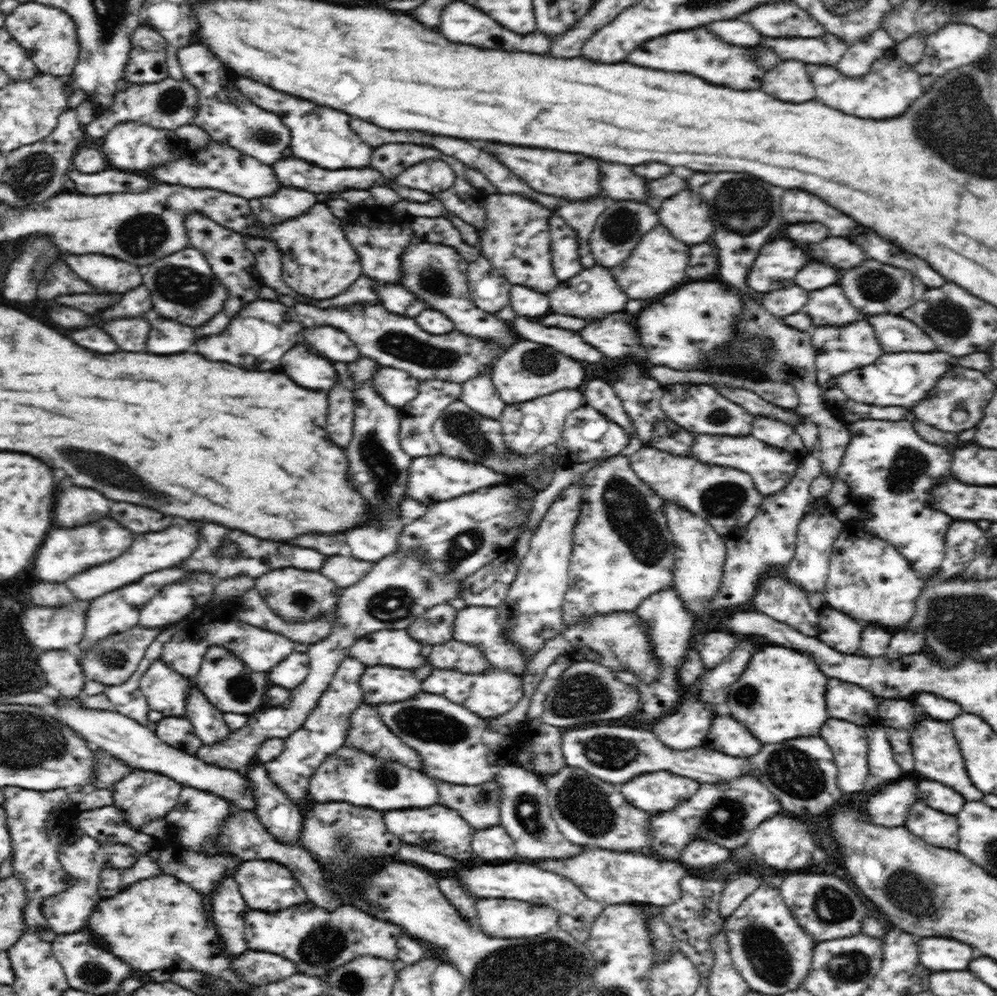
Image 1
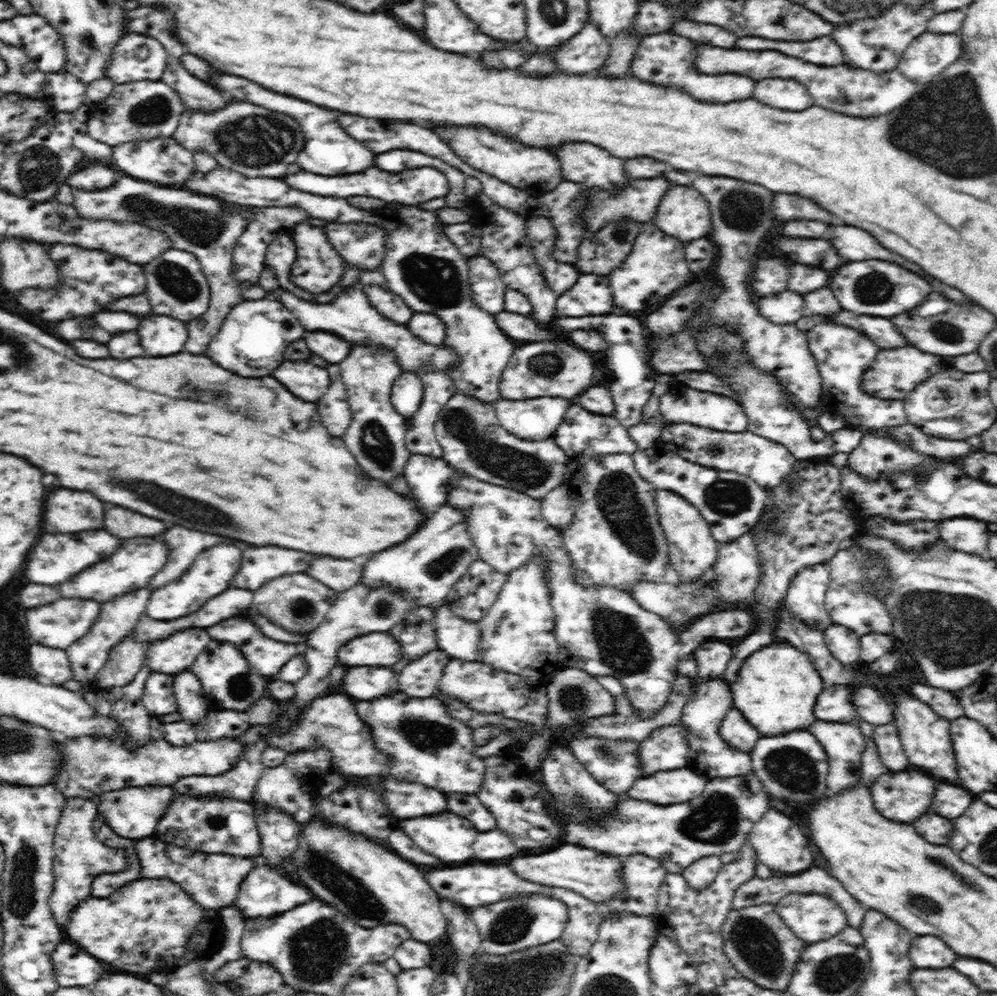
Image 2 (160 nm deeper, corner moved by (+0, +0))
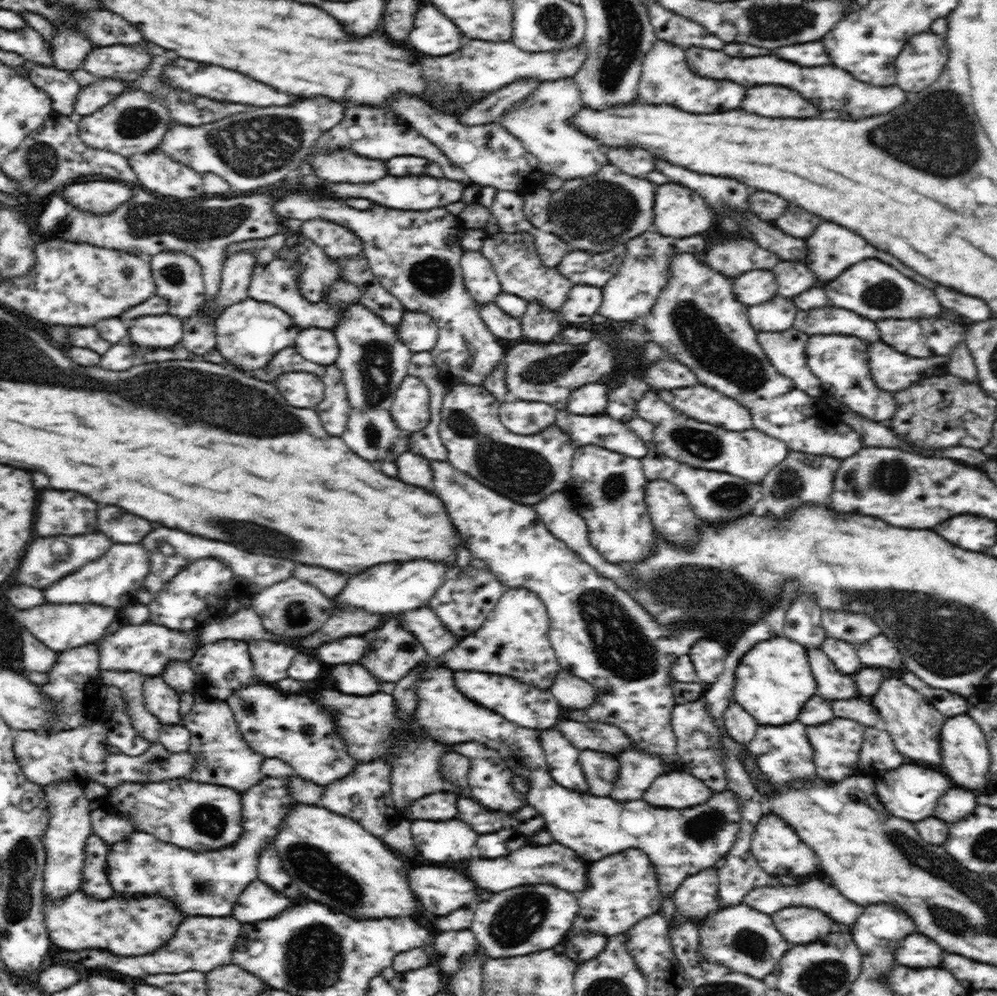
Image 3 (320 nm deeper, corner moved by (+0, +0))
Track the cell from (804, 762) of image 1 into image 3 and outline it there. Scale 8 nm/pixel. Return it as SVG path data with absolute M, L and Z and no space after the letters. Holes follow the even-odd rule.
M800 722L782 724L782 726L760 726L754 740L748 744L750 755L755 756L760 770L774 786L788 786L800 780L814 780L816 767L813 760L814 749L806 738L806 726Z

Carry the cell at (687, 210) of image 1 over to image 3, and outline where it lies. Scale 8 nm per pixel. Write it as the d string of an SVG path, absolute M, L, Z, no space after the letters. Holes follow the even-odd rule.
M662 184L656 188L654 226L663 236L684 238L710 230L714 212L702 196L680 184Z

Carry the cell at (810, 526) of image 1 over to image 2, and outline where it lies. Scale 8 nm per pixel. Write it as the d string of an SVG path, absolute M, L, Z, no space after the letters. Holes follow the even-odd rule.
M826 562L802 568L788 586L786 608L794 617L818 630L826 630L831 618L825 607L829 585L829 569Z

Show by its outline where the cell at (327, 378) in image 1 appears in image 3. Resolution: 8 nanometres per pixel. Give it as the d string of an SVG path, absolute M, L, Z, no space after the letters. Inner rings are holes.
M306 372L282 374L274 380L274 386L296 408L316 408L324 396L324 384Z

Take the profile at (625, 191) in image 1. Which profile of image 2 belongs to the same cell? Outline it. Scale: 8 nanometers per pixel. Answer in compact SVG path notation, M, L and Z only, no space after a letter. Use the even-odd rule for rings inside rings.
M566 142L566 144L554 148L554 156L558 158L563 180L580 182L588 189L594 188L594 186L602 189L608 188L612 192L616 188L620 188L620 184L624 184L624 160L618 160L616 156L610 156L608 152L604 152L602 148L598 148L594 144Z

